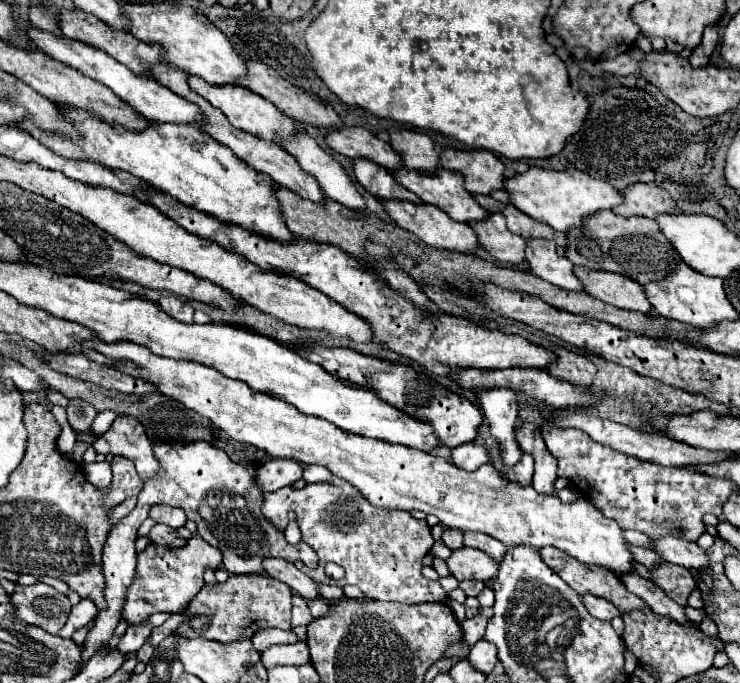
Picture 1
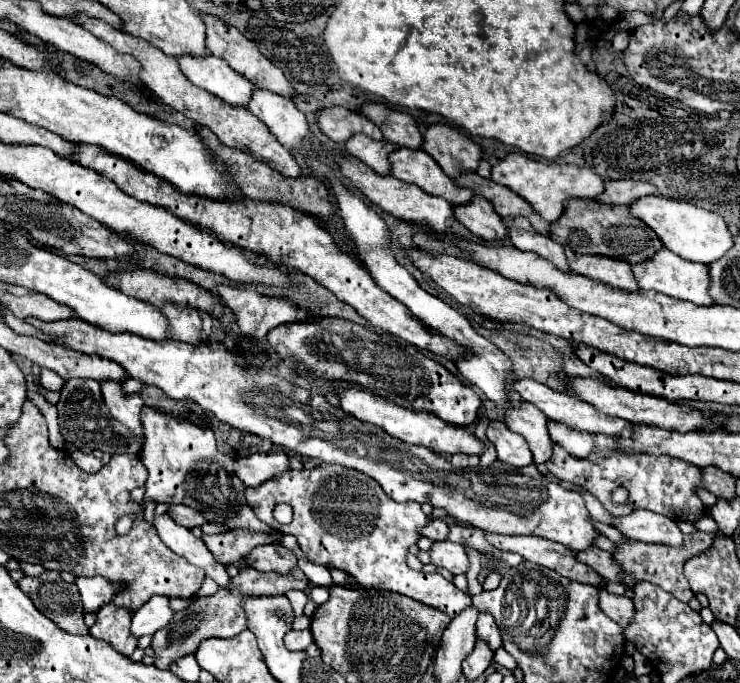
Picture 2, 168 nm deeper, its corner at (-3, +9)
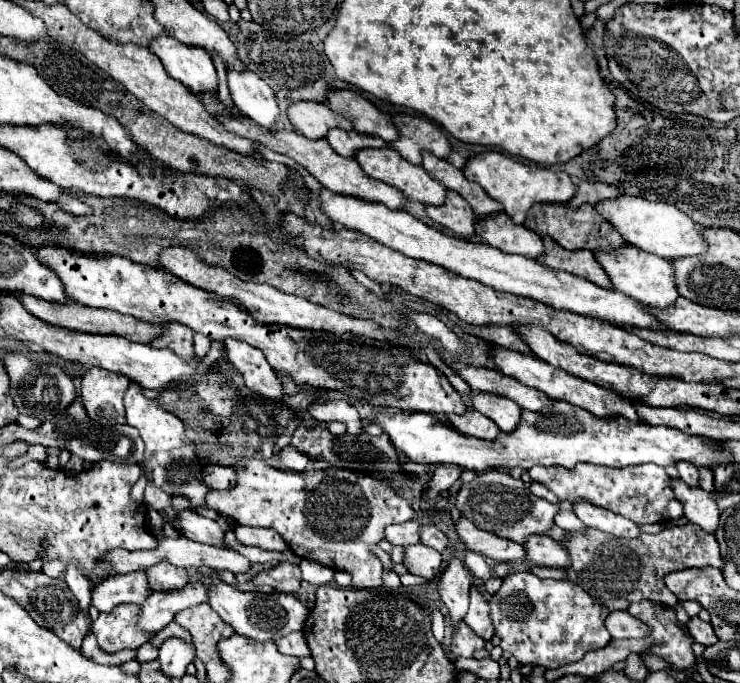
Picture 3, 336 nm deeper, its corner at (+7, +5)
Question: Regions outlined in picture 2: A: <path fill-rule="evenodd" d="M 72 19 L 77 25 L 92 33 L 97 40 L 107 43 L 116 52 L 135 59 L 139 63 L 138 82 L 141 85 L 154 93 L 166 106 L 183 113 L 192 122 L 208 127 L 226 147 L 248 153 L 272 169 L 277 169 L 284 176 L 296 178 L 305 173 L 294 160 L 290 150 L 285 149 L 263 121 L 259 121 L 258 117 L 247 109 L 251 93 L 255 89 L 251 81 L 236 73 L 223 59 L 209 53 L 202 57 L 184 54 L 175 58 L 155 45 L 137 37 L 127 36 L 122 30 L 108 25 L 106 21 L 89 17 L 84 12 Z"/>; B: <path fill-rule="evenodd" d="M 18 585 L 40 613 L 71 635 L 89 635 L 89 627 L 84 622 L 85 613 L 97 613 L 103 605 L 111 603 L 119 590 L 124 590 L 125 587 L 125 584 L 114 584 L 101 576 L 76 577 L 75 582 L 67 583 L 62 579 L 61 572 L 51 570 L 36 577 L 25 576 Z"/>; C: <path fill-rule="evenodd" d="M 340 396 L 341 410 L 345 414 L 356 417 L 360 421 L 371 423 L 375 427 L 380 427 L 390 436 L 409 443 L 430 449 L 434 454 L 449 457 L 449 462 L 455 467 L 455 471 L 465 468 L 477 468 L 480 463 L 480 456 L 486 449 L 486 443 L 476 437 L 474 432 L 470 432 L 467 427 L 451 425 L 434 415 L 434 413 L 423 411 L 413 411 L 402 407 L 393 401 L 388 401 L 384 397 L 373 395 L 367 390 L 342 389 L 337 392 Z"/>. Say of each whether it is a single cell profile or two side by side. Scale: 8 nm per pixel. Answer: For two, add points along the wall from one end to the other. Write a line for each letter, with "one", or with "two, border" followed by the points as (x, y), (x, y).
A: two, border (177, 58), (179, 70), (192, 83), (222, 98), (229, 104), (246, 107)
B: two, border (75, 582), (74, 584), (78, 589), (85, 612)
C: two, border (479, 456), (458, 452), (449, 457)

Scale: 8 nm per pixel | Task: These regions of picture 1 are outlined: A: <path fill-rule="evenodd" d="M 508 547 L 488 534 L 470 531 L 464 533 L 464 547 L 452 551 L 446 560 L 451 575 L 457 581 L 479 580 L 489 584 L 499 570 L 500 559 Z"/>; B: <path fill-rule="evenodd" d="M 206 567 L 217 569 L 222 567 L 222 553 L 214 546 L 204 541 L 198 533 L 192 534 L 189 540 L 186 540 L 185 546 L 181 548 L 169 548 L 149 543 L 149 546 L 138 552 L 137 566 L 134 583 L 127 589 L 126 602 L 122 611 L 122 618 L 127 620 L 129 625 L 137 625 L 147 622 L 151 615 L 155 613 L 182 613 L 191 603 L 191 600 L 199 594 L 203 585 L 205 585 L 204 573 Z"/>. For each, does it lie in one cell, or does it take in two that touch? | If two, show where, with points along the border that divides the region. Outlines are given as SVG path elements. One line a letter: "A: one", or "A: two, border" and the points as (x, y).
A: two, border (464, 547), (477, 547), (492, 555), (498, 562)
B: one

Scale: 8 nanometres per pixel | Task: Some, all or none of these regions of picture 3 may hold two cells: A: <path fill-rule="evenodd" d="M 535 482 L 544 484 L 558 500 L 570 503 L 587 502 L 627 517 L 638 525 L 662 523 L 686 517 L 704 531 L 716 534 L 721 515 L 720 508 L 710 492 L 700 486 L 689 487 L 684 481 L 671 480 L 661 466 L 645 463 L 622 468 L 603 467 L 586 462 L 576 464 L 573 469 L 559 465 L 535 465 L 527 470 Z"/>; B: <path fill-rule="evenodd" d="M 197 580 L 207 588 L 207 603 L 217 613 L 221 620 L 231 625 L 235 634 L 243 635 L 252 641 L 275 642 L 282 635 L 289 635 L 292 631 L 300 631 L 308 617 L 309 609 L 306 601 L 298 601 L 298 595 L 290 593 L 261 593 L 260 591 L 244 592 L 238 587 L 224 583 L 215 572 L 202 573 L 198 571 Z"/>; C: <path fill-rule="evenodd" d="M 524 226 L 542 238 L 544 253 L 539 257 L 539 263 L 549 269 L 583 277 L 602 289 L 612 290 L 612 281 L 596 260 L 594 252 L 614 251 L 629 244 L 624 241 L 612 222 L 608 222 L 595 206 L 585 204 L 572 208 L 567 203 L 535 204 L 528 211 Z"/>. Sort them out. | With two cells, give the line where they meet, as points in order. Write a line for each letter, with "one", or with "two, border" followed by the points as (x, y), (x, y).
A: two, border (671, 480), (670, 484), (673, 494), (682, 507), (684, 515)
B: one
C: two, border (542, 238), (547, 235), (568, 250), (587, 249), (593, 252)

